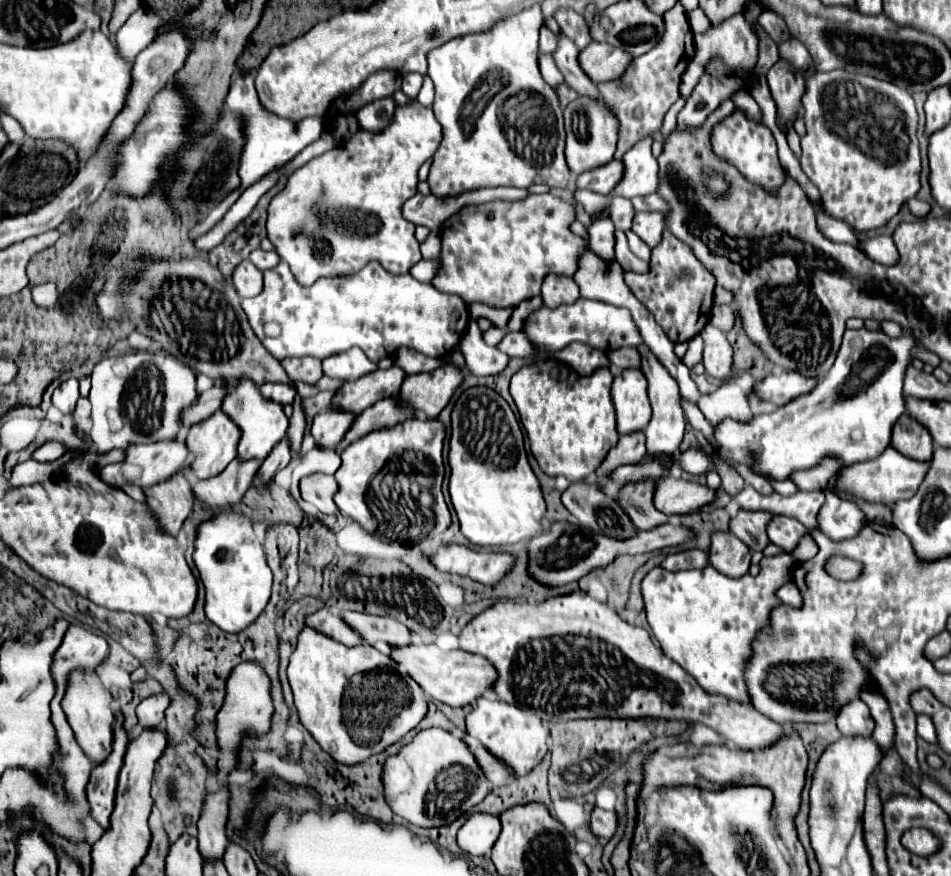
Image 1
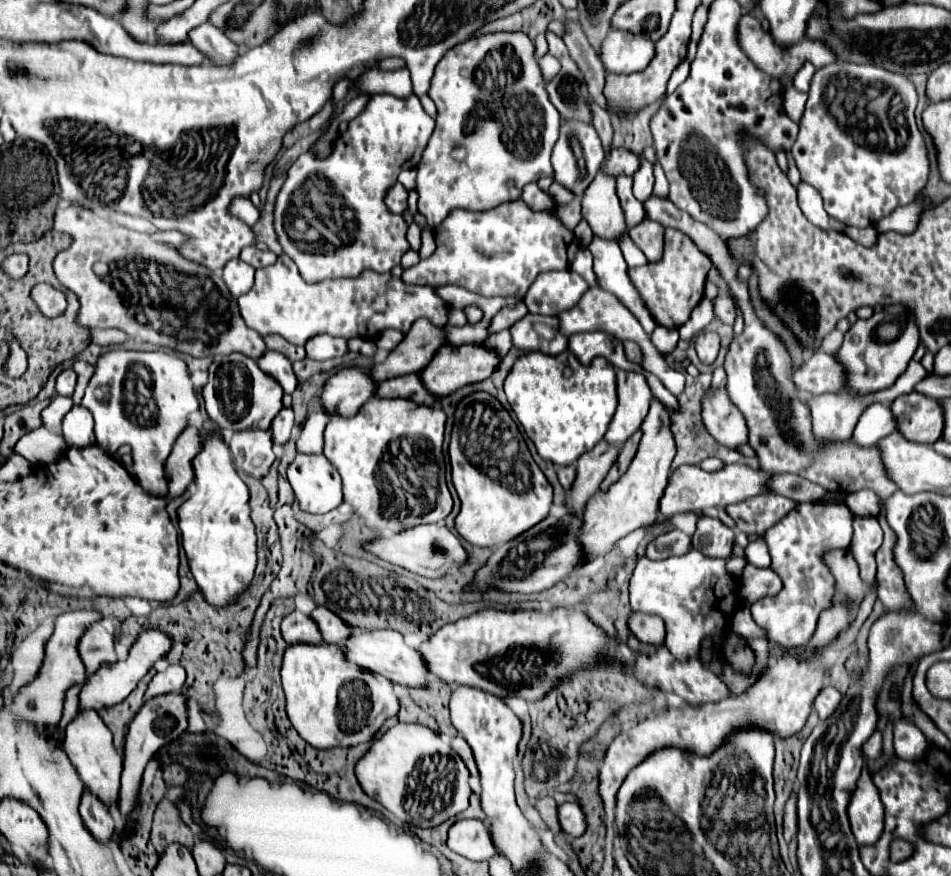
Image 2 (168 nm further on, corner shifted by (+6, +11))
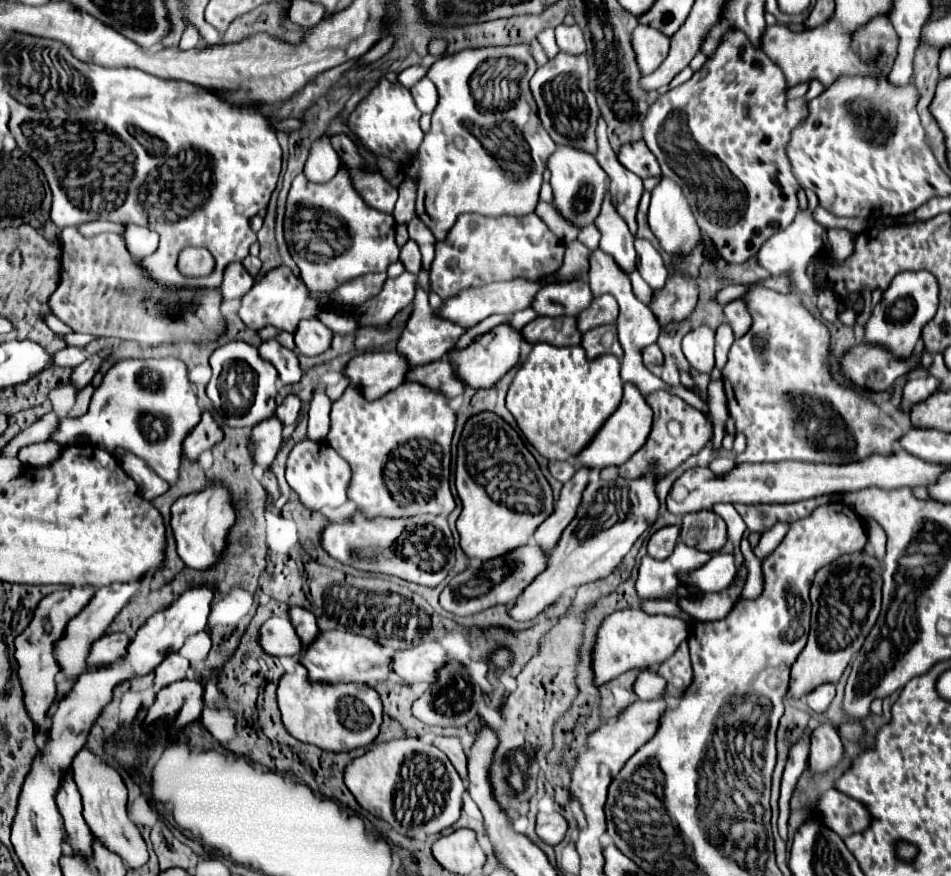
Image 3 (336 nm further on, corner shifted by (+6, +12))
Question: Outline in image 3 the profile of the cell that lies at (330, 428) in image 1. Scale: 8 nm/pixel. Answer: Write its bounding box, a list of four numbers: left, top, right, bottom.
[344,352,412,400]

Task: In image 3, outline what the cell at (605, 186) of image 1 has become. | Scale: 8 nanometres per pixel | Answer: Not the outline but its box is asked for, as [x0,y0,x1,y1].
[618,140,662,180]

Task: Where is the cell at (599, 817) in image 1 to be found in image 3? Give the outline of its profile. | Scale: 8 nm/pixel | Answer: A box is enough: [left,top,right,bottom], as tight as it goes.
[536,812,568,846]

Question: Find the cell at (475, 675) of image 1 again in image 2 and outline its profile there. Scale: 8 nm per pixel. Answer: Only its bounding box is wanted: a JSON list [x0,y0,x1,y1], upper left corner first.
[342,629,430,689]

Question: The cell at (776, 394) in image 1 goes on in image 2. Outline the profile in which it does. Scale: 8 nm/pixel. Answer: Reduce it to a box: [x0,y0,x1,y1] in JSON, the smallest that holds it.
[792,351,844,395]

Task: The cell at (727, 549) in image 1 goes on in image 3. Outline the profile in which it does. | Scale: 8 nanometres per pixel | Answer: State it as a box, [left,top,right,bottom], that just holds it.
[680,510,726,552]

